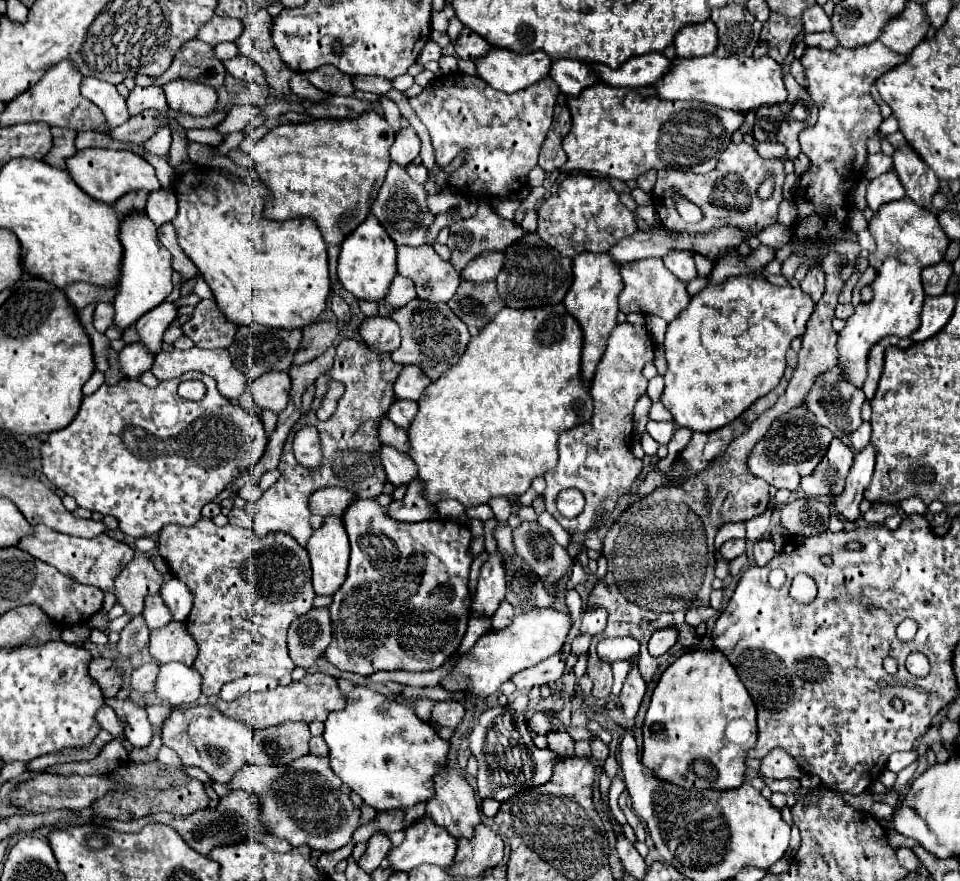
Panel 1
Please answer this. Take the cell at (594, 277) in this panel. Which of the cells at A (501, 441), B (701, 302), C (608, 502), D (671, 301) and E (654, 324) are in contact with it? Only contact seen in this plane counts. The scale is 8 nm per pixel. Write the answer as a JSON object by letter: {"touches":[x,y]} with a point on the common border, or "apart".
{"A":{"touches":[582,340]},"B":"apart","C":{"touches":[603,353]},"D":{"touches":[623,286]},"E":"apart"}

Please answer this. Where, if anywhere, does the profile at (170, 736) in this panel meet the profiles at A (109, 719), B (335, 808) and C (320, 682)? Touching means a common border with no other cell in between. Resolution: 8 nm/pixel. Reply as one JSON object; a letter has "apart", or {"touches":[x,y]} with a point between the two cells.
{"A":"apart","B":{"touches":[234,774]},"C":{"touches":[232,717]}}

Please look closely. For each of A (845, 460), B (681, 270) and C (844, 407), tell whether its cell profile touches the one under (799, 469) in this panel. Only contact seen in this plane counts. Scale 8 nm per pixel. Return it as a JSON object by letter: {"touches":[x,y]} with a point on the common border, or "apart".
{"A":{"touches":[816,465]},"B":"apart","C":{"touches":[819,423]}}

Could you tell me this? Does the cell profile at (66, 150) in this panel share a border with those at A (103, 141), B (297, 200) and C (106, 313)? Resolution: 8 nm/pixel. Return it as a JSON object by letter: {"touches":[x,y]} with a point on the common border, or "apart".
{"A":{"touches":[74,142]},"B":"apart","C":"apart"}

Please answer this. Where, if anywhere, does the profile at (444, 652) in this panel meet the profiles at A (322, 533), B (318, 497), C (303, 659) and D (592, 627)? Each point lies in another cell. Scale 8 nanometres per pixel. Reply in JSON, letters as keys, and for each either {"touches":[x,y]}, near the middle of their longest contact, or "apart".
{"A":{"touches":[349,555]},"B":{"touches":[347,506]},"C":{"touches":[331,631]},"D":"apart"}

